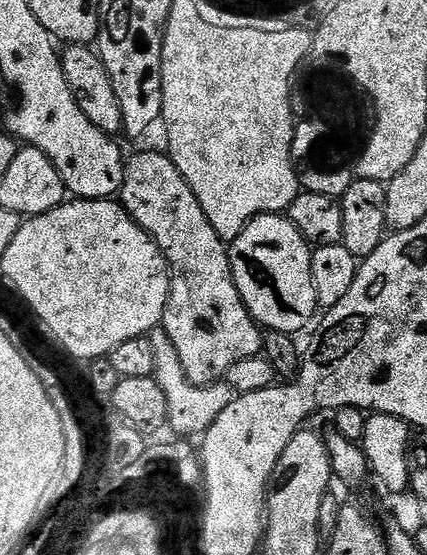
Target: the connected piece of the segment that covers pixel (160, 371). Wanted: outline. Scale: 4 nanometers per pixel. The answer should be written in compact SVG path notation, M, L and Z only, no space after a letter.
M158 326L151 329L148 338L151 342L151 351L155 354L155 370L152 377L159 382L159 390L163 390L163 398L167 400L165 419L168 427L173 427L177 431L174 433L181 438L200 437L209 429L211 422L215 422L215 418L235 399L233 388L224 382L215 384L191 382L183 370L183 362L179 362L175 345L171 338L167 338L164 328Z

